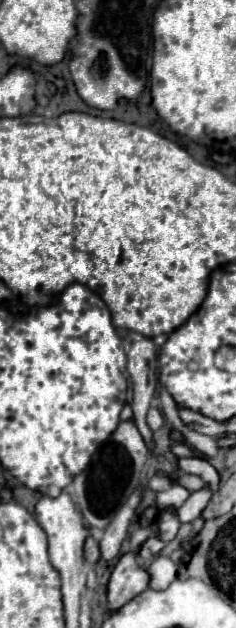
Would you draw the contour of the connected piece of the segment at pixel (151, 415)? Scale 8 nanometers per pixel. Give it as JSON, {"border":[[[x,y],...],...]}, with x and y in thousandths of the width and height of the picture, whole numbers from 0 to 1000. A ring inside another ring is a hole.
{"border":[[[653,645],[636,654],[627,654],[627,677],[644,686],[669,686],[686,677],[695,677],[695,658],[669,645]]]}

